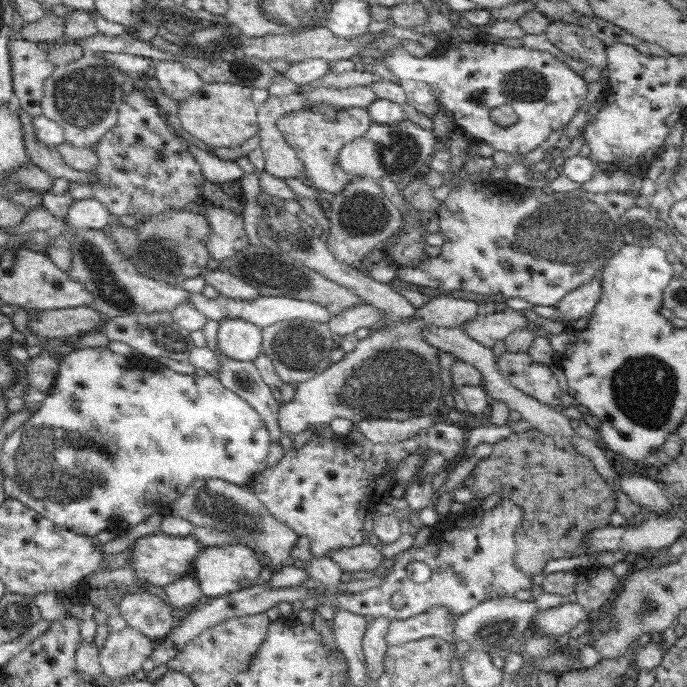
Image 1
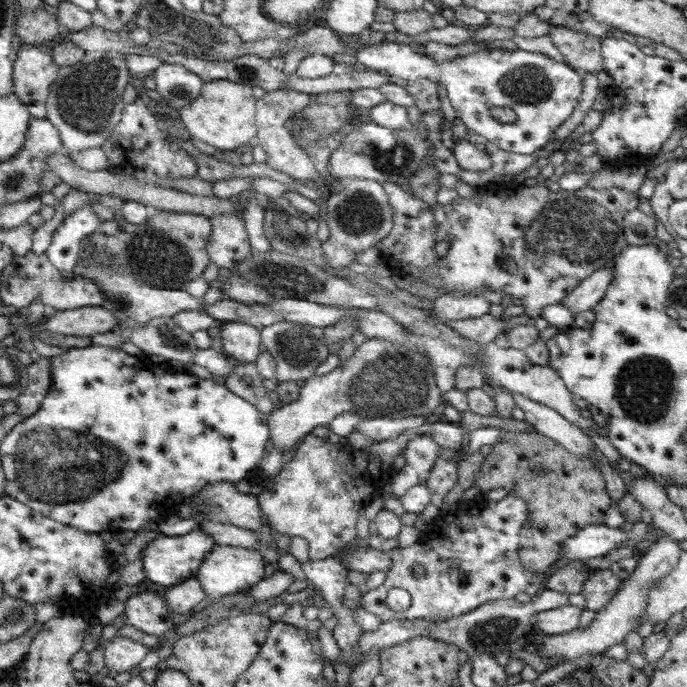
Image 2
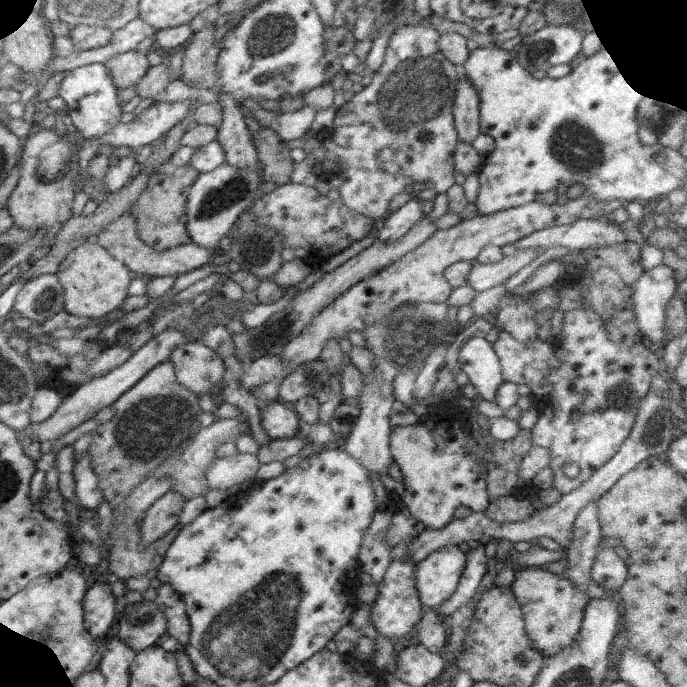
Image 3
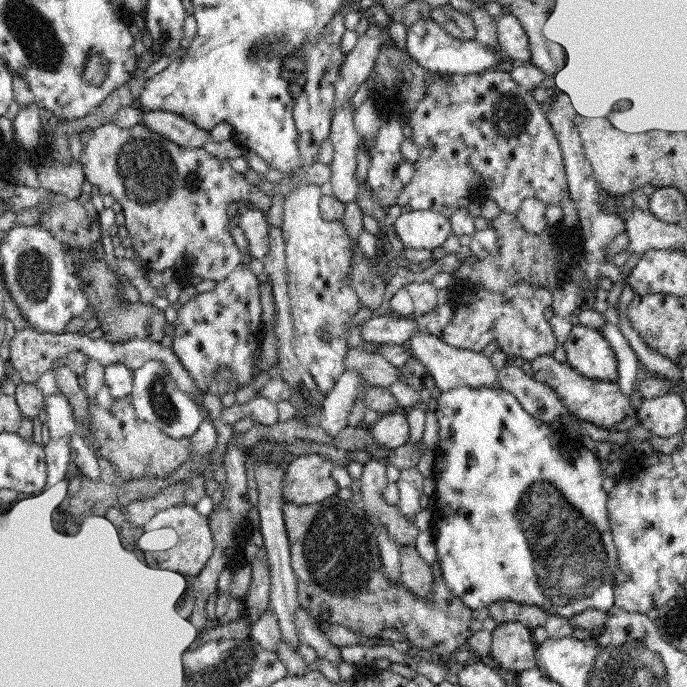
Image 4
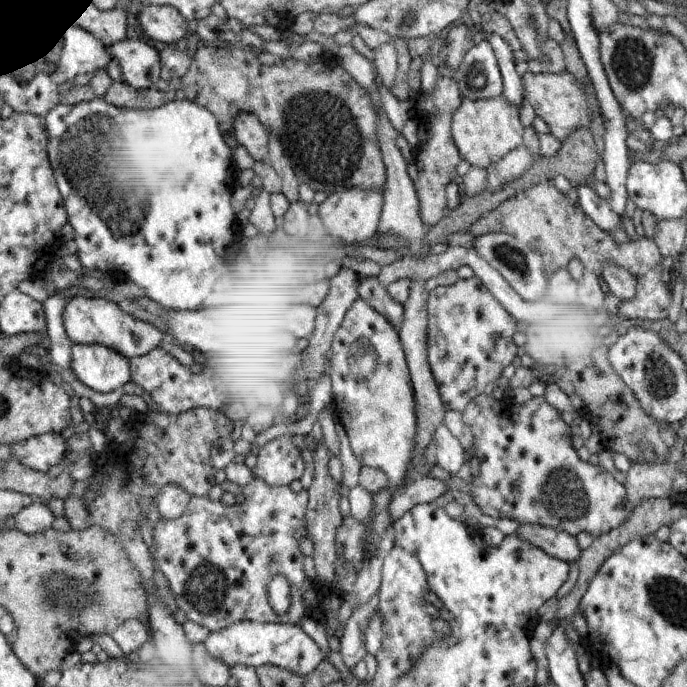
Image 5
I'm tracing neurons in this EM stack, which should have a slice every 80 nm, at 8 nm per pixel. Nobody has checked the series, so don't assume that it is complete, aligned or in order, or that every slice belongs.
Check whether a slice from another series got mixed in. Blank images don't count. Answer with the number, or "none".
none

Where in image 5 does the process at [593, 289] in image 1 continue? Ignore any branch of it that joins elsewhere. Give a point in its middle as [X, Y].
[562, 546]

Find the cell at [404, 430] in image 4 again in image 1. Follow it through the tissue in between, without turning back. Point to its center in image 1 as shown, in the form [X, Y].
[238, 339]

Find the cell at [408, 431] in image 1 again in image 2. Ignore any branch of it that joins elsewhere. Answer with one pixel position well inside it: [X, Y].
[377, 429]

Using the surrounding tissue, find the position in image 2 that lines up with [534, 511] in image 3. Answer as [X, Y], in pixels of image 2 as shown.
[344, 597]

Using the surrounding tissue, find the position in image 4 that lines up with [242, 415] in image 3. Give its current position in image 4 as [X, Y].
[364, 466]

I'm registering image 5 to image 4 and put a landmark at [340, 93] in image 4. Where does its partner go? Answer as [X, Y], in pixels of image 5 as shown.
[376, 592]

